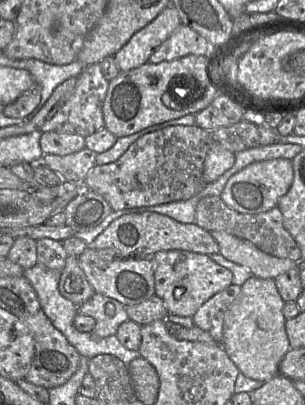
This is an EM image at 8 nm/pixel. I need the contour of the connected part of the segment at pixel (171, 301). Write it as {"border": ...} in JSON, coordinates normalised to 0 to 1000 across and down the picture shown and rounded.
{"border":[[[607,617],[525,620],[498,632],[498,644],[505,649],[508,728],[534,741],[551,770],[567,778],[630,783],[682,738],[761,701],[761,672],[675,627]]]}

